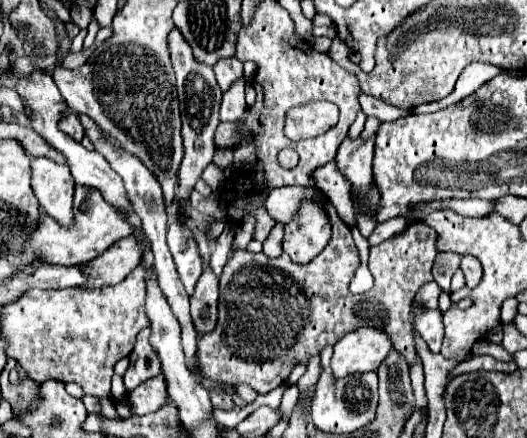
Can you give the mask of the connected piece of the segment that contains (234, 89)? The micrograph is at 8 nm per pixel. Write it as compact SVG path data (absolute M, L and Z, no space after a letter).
M240 76L232 86L222 94L220 104L220 120L222 122L236 122L244 116L246 102L244 102L244 76Z

